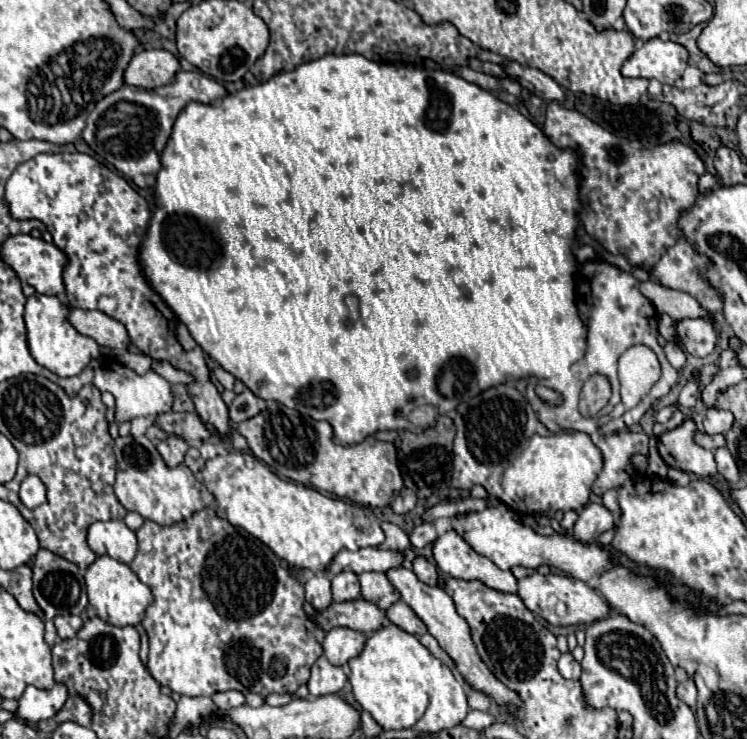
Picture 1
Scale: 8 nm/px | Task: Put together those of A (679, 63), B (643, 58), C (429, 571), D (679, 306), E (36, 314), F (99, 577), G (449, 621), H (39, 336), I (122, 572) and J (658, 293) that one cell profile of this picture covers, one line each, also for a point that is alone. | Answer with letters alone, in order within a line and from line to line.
A B
C
D J
E H
F I
G

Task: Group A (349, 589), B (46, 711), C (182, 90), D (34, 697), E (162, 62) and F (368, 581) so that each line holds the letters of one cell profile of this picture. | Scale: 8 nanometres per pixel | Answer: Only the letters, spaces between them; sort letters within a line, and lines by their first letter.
A
B D
C
E
F

